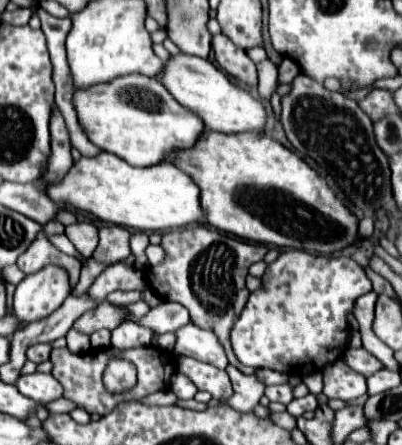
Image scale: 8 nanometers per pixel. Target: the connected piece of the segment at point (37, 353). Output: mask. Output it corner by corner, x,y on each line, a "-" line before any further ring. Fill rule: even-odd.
40,343
40,345
34,345
30,347
30,351
26,353
26,357
34,363
42,363
42,361
48,361
50,359
50,351
52,351
52,345
48,343

